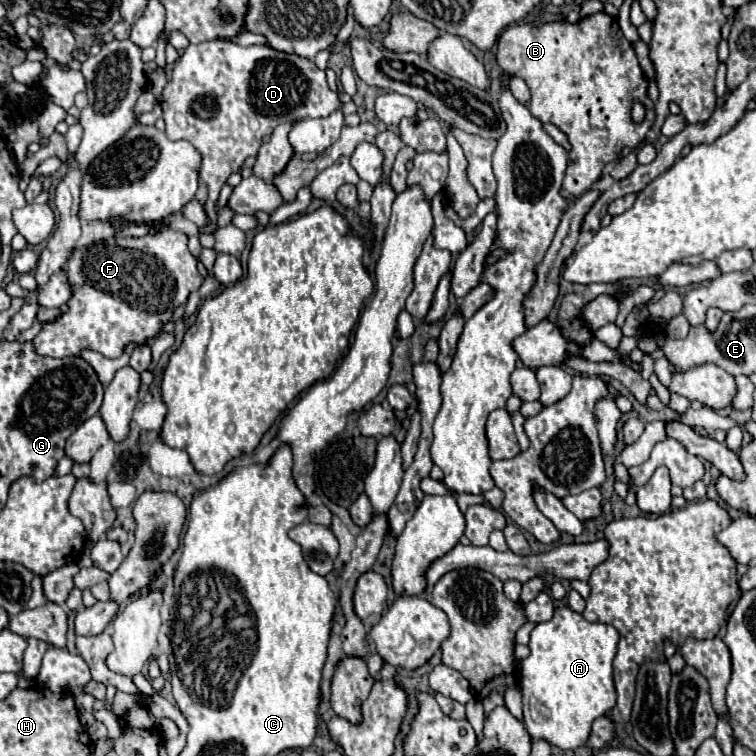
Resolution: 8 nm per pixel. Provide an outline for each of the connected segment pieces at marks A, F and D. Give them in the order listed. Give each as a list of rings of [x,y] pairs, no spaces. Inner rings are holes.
[[[558,608],[552,620],[532,630],[530,656],[520,664],[524,722],[532,740],[544,738],[562,750],[576,750],[588,742],[592,720],[608,714],[616,704],[610,674],[618,638],[616,628],[588,622],[570,608]]]
[[[168,228],[142,238],[108,238],[98,244],[76,248],[64,272],[72,286],[72,298],[68,300],[68,312],[54,322],[46,322],[40,334],[32,340],[36,352],[42,356],[64,358],[90,348],[106,358],[118,358],[128,342],[144,344],[148,336],[156,336],[162,324],[172,318],[174,308],[184,304],[188,294],[198,290],[204,280],[198,272],[198,260],[188,250],[188,236]]]
[[[210,40],[188,46],[184,54],[176,60],[172,80],[162,90],[160,106],[162,106],[162,118],[166,122],[166,136],[170,140],[188,140],[202,154],[200,180],[208,186],[208,198],[204,202],[208,222],[200,226],[200,232],[214,234],[218,228],[216,206],[220,188],[226,184],[230,174],[240,172],[248,156],[258,154],[264,134],[270,134],[282,122],[328,116],[342,104],[336,98],[336,94],[328,88],[324,70],[320,70],[308,58],[276,52],[270,46],[240,46],[228,40]]]

